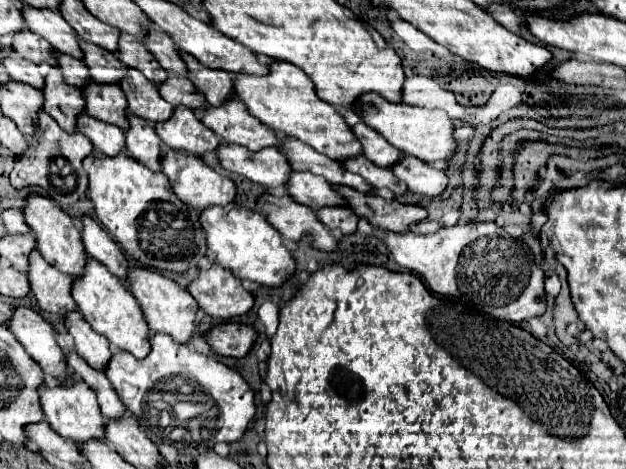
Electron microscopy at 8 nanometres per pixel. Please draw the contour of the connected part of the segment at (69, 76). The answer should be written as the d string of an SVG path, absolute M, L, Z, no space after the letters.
M57 52L57 60L59 60L59 68L61 68L67 84L81 88L81 84L93 82L93 78L89 76L89 70L85 68L83 60L77 60L77 58L61 54L61 52Z

